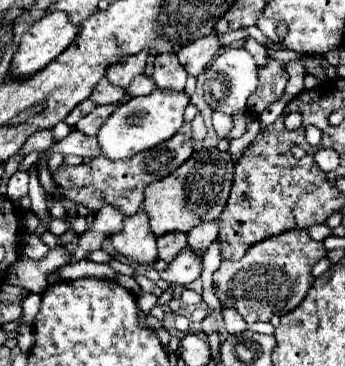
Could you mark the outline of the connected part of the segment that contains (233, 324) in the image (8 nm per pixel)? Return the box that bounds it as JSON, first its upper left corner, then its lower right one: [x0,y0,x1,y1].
[224,310,248,334]

